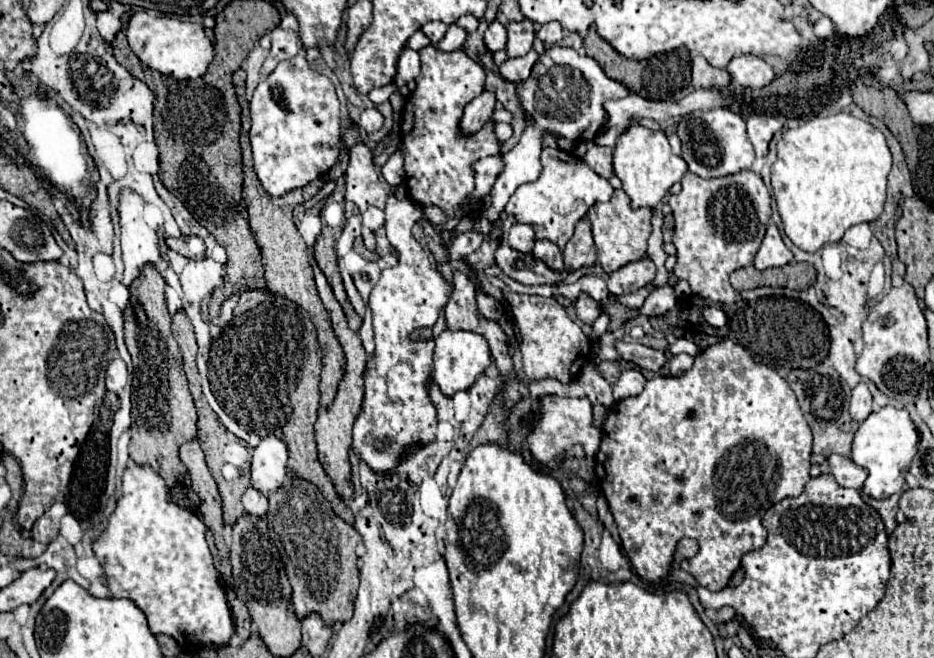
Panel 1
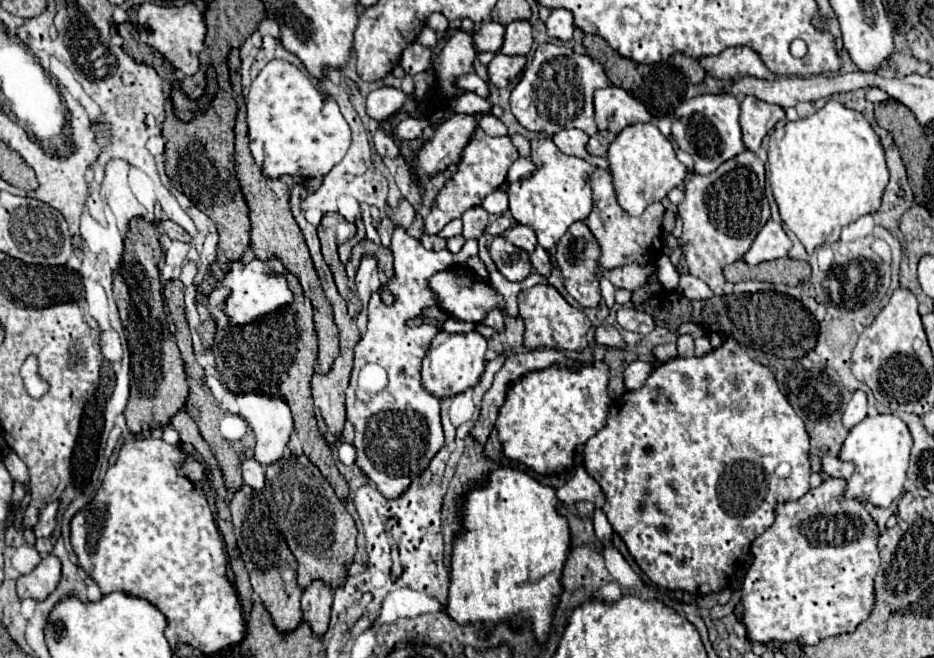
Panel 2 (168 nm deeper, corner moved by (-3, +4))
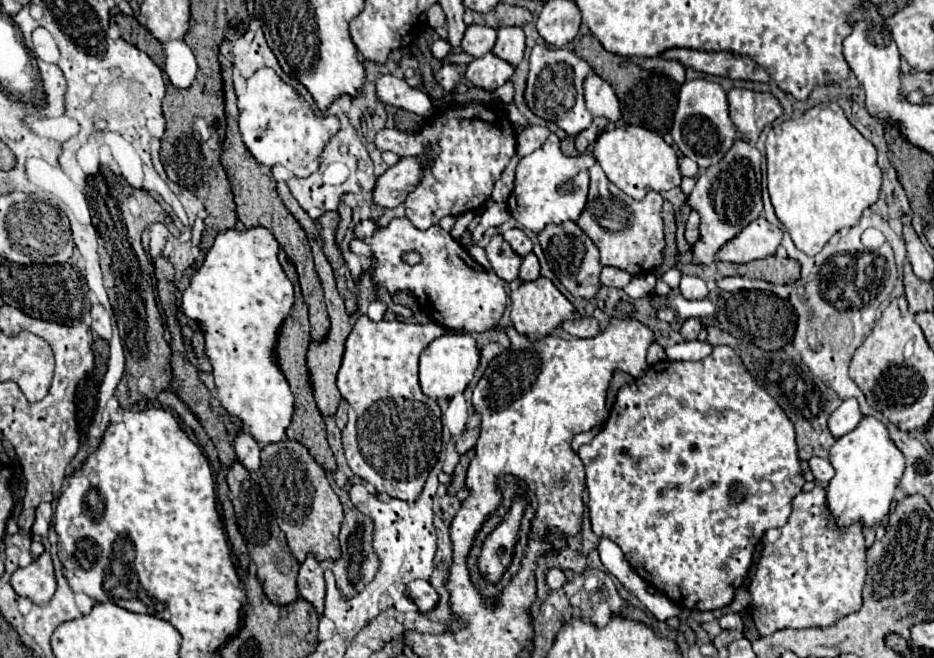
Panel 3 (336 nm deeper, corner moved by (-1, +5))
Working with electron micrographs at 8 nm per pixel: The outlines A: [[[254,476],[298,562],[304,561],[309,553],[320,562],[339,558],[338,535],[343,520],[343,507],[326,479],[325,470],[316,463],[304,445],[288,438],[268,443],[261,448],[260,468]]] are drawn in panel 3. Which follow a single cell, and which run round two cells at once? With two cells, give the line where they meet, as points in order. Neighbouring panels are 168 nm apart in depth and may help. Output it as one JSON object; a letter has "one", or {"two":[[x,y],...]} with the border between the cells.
{"A":"one"}

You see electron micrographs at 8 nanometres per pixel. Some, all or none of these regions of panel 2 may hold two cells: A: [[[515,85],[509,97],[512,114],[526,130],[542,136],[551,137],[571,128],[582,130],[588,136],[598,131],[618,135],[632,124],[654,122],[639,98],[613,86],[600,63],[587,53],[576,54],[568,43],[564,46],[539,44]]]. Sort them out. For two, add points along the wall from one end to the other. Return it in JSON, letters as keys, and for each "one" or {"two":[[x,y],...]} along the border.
{"A":{"two":[[612,85],[599,88],[593,94],[593,117],[599,130]]}}

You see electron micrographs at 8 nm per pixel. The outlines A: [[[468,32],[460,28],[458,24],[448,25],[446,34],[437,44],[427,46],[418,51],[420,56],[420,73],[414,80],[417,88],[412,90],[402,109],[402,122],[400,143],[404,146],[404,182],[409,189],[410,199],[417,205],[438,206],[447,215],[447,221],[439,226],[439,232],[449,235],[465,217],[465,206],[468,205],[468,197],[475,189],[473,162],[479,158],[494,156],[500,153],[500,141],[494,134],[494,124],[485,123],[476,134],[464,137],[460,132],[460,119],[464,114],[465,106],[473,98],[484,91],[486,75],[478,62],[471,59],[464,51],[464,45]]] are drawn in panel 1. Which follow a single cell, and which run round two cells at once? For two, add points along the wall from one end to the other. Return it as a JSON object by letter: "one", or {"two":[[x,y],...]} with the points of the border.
{"A":{"two":[[434,45],[435,48],[441,51],[463,49]]}}

